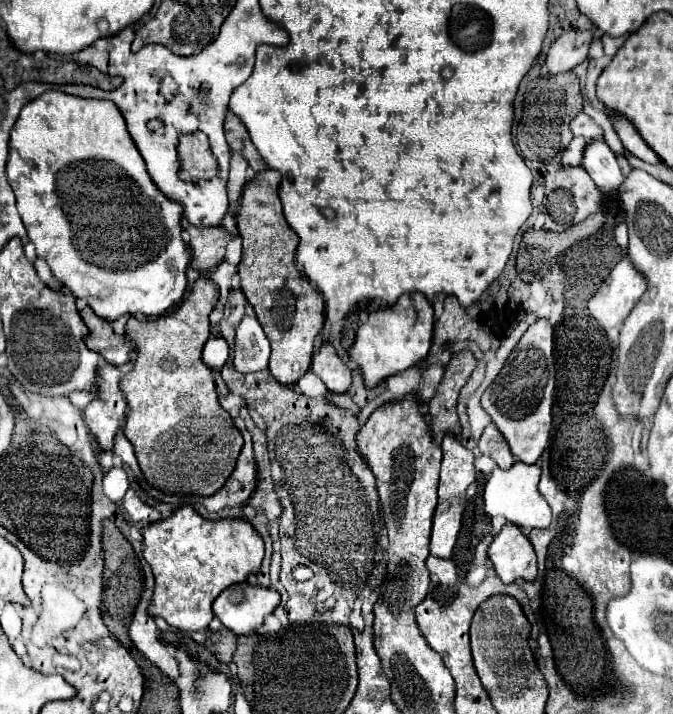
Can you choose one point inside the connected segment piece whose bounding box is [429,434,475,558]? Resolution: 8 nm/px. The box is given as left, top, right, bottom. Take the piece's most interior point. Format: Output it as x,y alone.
457,471

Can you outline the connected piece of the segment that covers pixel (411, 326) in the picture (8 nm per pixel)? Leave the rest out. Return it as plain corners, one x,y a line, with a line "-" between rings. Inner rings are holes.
405,294
395,306
369,314
369,320
359,326
355,344
349,352
349,358
357,362
363,372
365,386
377,388
389,376
399,374
425,360
433,342
433,324
433,308
423,294

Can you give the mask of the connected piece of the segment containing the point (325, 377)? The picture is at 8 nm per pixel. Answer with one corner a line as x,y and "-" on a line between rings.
325,342
313,356
311,372
317,374
329,392
345,394
351,386
351,370
343,364
343,360
335,354
331,342

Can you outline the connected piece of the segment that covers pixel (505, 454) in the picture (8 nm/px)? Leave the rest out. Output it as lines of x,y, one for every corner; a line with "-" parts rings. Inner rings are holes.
489,424
483,430
483,434
479,438
479,448
481,448
481,454
493,458
497,462
497,466
503,468
503,470
509,468
515,462
515,458
513,458
509,446
507,446
503,434
499,434
499,430
497,430
495,424

